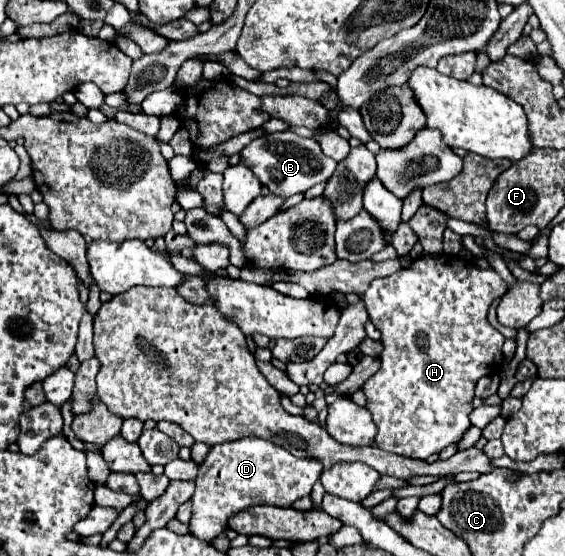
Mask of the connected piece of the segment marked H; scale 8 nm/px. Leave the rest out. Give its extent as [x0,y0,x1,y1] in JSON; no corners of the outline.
[363,254,507,460]

